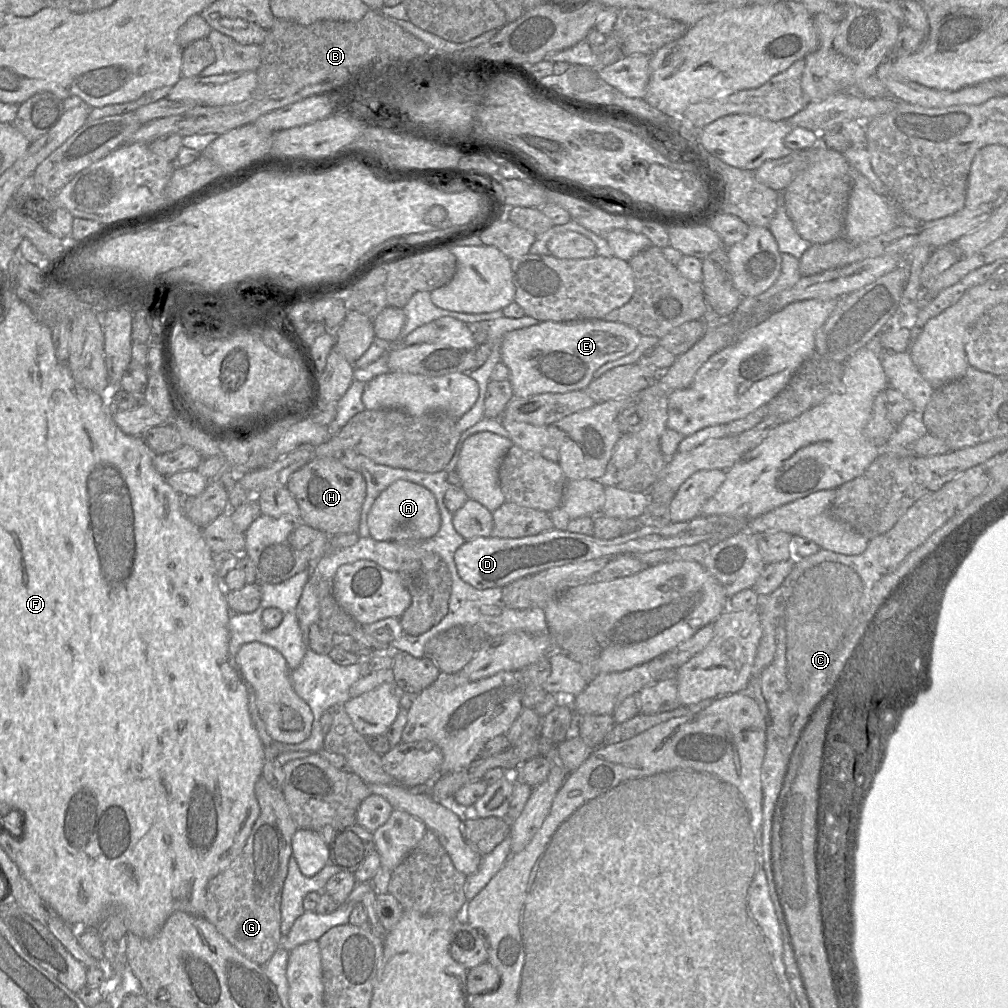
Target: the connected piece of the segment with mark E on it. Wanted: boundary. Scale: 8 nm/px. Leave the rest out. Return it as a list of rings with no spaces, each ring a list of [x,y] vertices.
[[[604,319],[541,321],[538,325],[507,332],[501,344],[501,361],[509,369],[514,398],[584,391],[599,367],[632,353],[641,337],[630,325]]]

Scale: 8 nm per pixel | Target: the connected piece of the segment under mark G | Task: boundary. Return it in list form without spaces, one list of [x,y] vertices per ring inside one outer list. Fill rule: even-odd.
[[[263,776],[256,781],[255,795],[260,807],[260,814],[241,853],[225,870],[209,881],[206,890],[204,917],[242,955],[260,965],[264,971],[264,966],[276,950],[281,947],[280,905],[282,890],[288,873],[288,862],[292,855],[292,837],[298,827],[293,821],[282,790],[273,787]]]

